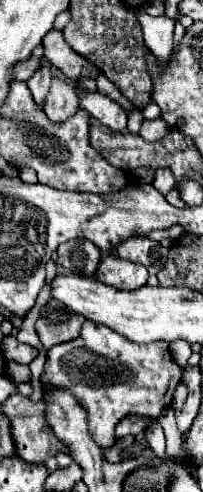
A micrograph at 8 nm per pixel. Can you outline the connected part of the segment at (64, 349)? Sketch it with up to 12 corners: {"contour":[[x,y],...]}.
{"contour":[[86,321],[48,351],[42,383],[68,387],[102,449],[128,415],[160,417],[182,367]]}

